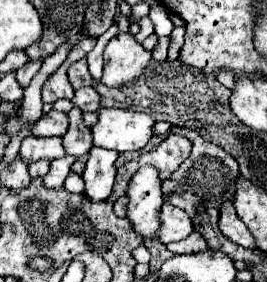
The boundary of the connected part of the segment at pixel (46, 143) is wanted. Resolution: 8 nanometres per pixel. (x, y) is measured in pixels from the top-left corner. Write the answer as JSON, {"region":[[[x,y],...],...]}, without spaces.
{"region":[[[27,137],[21,143],[21,157],[29,163],[37,159],[51,161],[63,155],[65,155],[65,149],[63,149],[61,137]]]}

